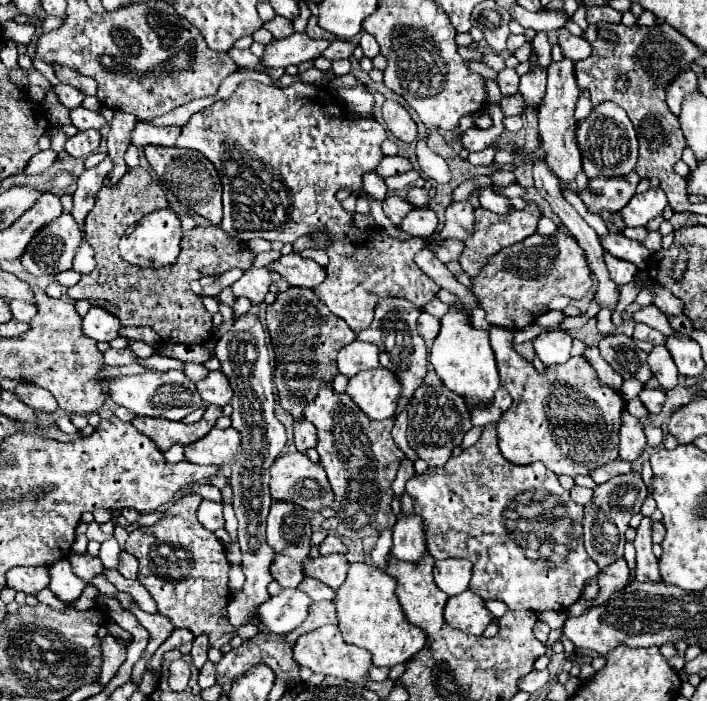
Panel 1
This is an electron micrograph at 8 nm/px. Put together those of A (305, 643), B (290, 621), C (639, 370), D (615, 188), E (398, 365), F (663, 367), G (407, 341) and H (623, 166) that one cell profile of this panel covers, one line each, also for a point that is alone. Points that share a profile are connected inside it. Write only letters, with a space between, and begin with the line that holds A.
A
B
C
D
E G
F
H

